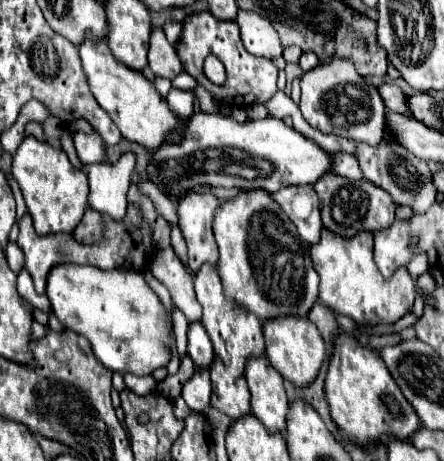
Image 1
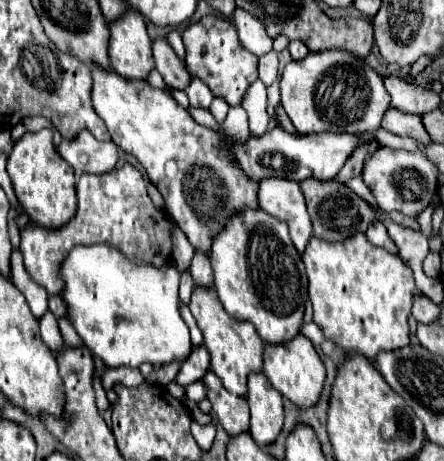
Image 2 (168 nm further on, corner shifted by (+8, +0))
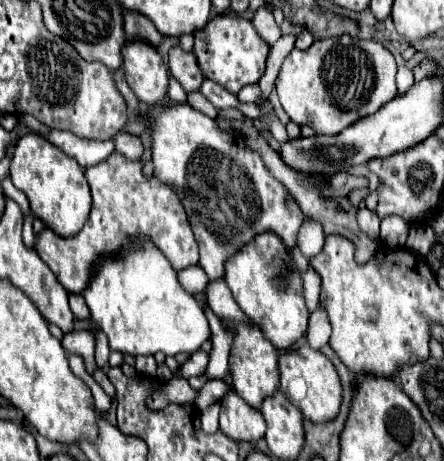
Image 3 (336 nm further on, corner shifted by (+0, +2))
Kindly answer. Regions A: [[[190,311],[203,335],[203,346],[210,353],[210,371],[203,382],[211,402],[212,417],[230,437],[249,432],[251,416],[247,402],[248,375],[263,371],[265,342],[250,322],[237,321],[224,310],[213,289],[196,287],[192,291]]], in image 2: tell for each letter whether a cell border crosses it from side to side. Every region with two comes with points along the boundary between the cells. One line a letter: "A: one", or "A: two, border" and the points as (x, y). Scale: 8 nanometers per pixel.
A: two, border (210, 369), (231, 394), (246, 397)

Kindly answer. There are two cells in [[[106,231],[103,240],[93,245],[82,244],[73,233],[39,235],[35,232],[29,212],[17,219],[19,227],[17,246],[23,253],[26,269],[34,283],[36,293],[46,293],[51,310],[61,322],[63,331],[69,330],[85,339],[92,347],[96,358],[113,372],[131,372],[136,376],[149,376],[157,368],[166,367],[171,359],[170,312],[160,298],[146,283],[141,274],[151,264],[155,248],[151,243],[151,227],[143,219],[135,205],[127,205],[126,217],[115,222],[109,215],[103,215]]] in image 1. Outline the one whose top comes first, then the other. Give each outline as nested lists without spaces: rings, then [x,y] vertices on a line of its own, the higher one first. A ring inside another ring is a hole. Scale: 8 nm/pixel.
[[[127,205],[126,217],[120,222],[115,222],[109,215],[103,215],[106,221],[106,231],[103,240],[93,245],[82,244],[74,238],[73,233],[56,233],[39,235],[35,232],[33,220],[29,212],[25,212],[17,219],[19,227],[17,246],[23,253],[26,269],[34,283],[36,293],[46,293],[47,276],[49,270],[57,264],[71,263],[77,265],[90,265],[110,270],[113,268],[131,269],[131,271],[143,271],[151,264],[155,248],[151,243],[151,227],[143,219],[135,205]]]
[[[57,264],[49,270],[46,294],[63,331],[69,330],[85,339],[106,368],[115,373],[131,372],[143,377],[168,365],[172,346],[171,315],[141,271]]]

